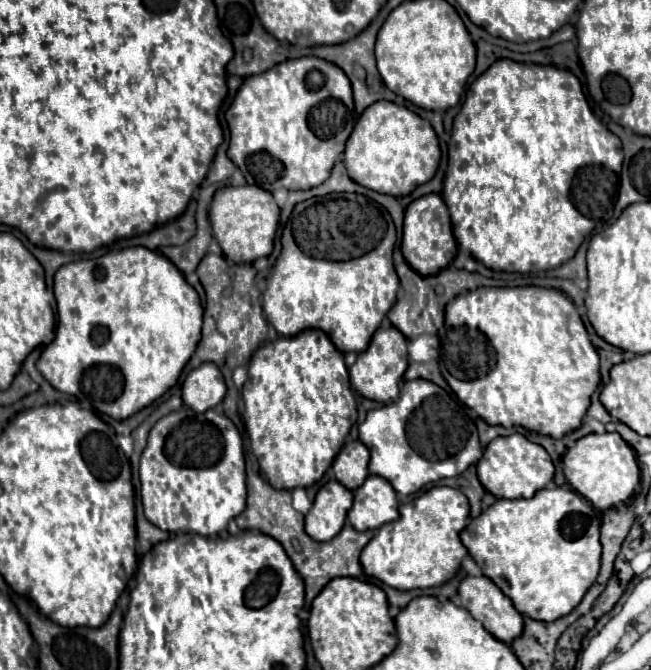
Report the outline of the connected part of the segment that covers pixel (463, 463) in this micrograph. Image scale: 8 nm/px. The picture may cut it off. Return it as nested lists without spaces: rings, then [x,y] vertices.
[[[425,379],[405,381],[399,399],[371,409],[359,425],[359,439],[371,451],[369,471],[387,479],[401,495],[413,495],[429,483],[457,477],[483,457],[477,427],[465,407]]]

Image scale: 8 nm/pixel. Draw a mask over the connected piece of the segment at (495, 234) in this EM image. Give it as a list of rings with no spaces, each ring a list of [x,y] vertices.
[[[501,59],[501,61],[493,63],[481,77],[477,77],[471,83],[465,103],[453,121],[453,133],[451,133],[451,141],[449,141],[449,165],[447,165],[447,173],[445,173],[445,181],[443,181],[443,199],[445,199],[449,213],[451,213],[453,235],[463,249],[471,251],[473,257],[477,255],[477,259],[493,271],[529,273],[529,271],[547,271],[547,269],[561,267],[563,263],[573,259],[573,255],[577,253],[585,235],[589,235],[593,231],[595,223],[599,221],[599,217],[603,217],[607,207],[615,205],[617,191],[619,191],[621,165],[623,165],[621,139],[617,135],[613,135],[593,115],[593,111],[589,109],[587,99],[583,95],[581,83],[573,73],[569,73],[565,69],[551,67],[551,65],[533,65],[533,63],[527,65],[527,63],[515,63],[511,59]]]

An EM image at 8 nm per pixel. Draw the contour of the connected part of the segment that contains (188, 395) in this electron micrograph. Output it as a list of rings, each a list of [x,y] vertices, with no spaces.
[[[203,363],[183,381],[183,403],[193,411],[207,411],[223,401],[227,393],[223,375],[215,363]]]

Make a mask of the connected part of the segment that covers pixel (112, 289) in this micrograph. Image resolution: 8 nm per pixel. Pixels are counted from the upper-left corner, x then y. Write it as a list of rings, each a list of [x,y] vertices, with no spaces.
[[[129,247],[129,249],[121,249],[117,253],[107,253],[99,259],[85,259],[85,261],[75,261],[75,263],[67,263],[63,267],[59,267],[59,271],[55,273],[55,299],[57,299],[57,317],[59,317],[59,325],[57,325],[57,335],[55,339],[43,349],[39,361],[37,361],[37,369],[39,373],[59,391],[73,395],[81,401],[89,401],[91,407],[97,413],[109,415],[117,421],[123,421],[131,415],[135,415],[137,411],[141,411],[143,407],[151,405],[155,399],[159,399],[167,389],[171,389],[183,367],[187,365],[187,361],[191,359],[191,355],[195,353],[195,347],[201,339],[201,323],[203,323],[203,307],[199,303],[199,295],[197,291],[185,281],[183,273],[163,255],[147,249],[147,247]]]

